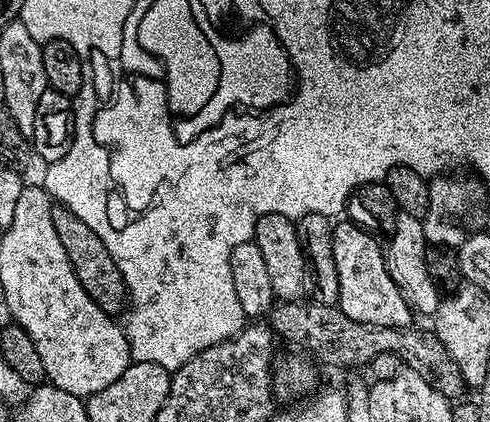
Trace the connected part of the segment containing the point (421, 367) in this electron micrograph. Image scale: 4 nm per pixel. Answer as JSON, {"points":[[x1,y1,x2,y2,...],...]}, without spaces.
{"points":[[280,302,275,305,271,309,270,317,272,316,272,321,270,321,270,327,275,333,277,337,280,336,285,340,288,344,297,344,300,348,305,348,306,351,309,352,312,356,317,356,318,359,321,360,324,364,329,364,332,368,352,368,348,370,354,370,358,364,360,366,367,366,374,358,378,358,378,354,398,354,398,358,400,359,401,365,407,371,413,372,414,374,418,374,422,378,426,378,426,382,430,382,430,386,434,386,434,390,438,390,438,394,442,394,445,398,448,399,449,402,455,401,457,398,455,396,460,396,463,392,466,392,466,385,464,383,464,379,462,378,462,374,458,370,458,366,452,361,450,358,450,354,446,350,446,346,442,346,442,342,437,338,434,334,428,334,428,336,423,336,422,333,416,329,416,326,409,326,406,328,387,328,386,326,370,326,369,324,363,324,362,322,354,322,354,318,346,318,346,314,342,314,339,310,339,307,333,306,331,304,322,304,319,302,313,302,313,304,304,304,305,302]]}

